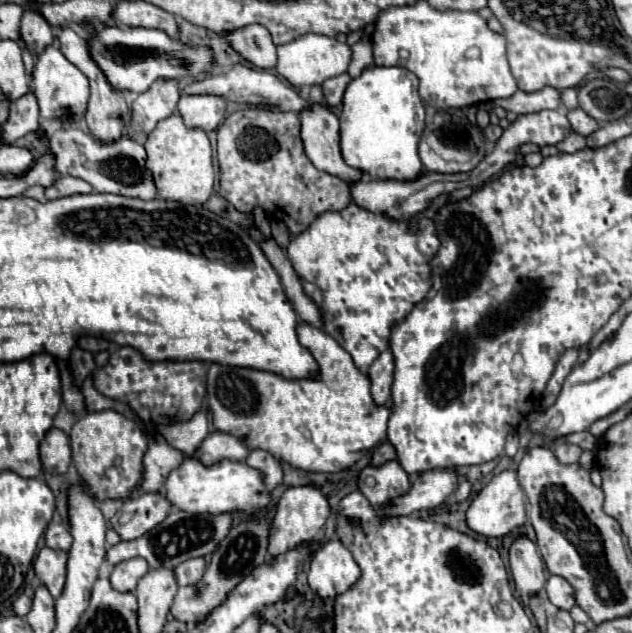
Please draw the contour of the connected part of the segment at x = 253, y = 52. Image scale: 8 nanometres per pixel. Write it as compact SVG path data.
M246 25L226 37L232 47L254 67L272 69L276 65L276 45L272 45L272 37L266 27Z

